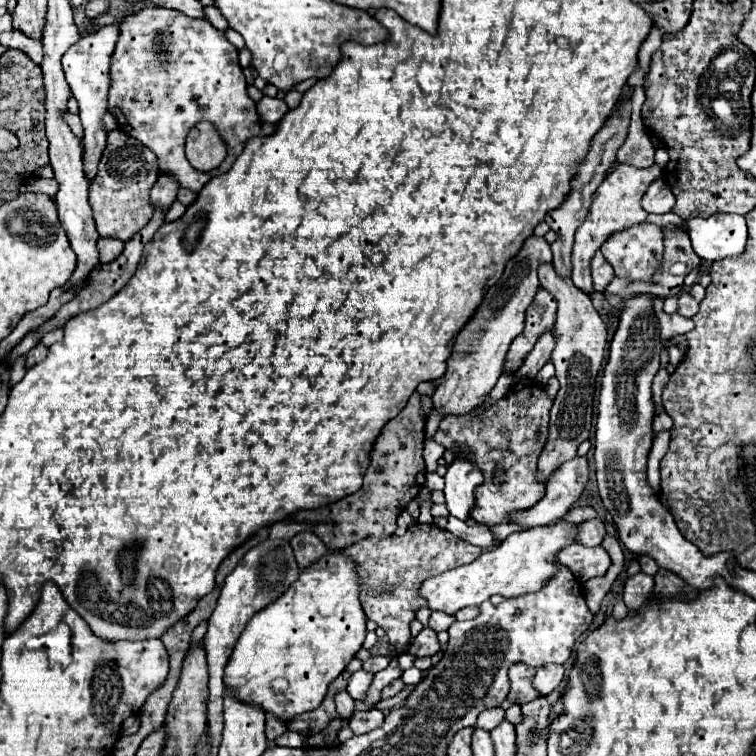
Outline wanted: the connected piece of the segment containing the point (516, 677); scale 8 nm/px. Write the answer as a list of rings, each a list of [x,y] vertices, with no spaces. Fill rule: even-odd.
[[[512,664],[508,670],[508,678],[510,678],[510,694],[508,694],[508,702],[530,702],[534,698],[538,698],[540,694],[532,688],[532,676],[534,676],[536,668],[526,666],[526,664]]]

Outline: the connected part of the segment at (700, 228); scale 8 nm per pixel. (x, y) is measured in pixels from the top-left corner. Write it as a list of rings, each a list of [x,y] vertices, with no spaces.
[[[737,214],[692,218],[682,228],[688,232],[694,252],[710,262],[742,254],[748,238],[746,219]]]

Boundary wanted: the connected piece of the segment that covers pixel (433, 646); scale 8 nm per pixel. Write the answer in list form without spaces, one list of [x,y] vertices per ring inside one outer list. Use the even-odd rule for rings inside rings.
[[[424,628],[424,630],[412,640],[412,644],[408,646],[408,652],[410,652],[412,656],[420,658],[420,656],[432,656],[432,654],[436,654],[440,648],[442,648],[442,646],[440,646],[440,642],[438,642],[438,638],[436,638],[436,632],[434,632],[432,628]]]

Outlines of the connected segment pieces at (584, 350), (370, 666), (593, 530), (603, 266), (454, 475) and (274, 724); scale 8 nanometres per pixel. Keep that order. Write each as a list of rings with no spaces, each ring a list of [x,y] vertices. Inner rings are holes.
[[[542,264],[538,268],[538,278],[542,288],[554,294],[554,298],[558,300],[558,318],[552,330],[556,340],[552,352],[552,364],[556,366],[556,378],[560,380],[560,390],[550,410],[550,436],[538,460],[538,478],[546,482],[552,470],[564,464],[566,460],[572,460],[576,456],[578,444],[590,436],[596,376],[602,366],[604,348],[608,343],[608,330],[600,314],[594,310],[588,294],[578,290],[572,284],[572,280],[560,278],[554,272],[552,264]]]
[[[414,524],[404,536],[364,538],[346,548],[346,554],[358,562],[358,574],[362,578],[360,602],[366,618],[374,620],[390,640],[390,652],[386,656],[374,656],[362,664],[366,672],[376,674],[384,670],[392,658],[404,652],[412,640],[410,622],[414,620],[416,610],[426,606],[426,600],[420,596],[420,584],[430,576],[476,560],[482,554],[482,548],[468,544],[434,524]]]
[[[594,518],[594,520],[586,520],[580,524],[580,542],[586,544],[586,546],[598,546],[606,536],[606,526],[600,518]]]
[[[598,250],[590,262],[590,270],[592,270],[592,282],[594,282],[594,290],[602,292],[614,278],[614,270],[612,266],[606,262],[606,258],[602,256],[602,252]]]
[[[454,460],[448,466],[448,472],[444,476],[446,486],[444,486],[444,496],[446,496],[446,508],[450,510],[452,516],[466,520],[470,516],[470,508],[476,506],[476,496],[474,490],[476,486],[482,484],[482,472],[462,460]]]
[[[266,712],[266,738],[268,738],[268,740],[274,740],[274,738],[278,738],[284,730],[286,730],[286,724],[284,724],[280,718],[276,718],[274,714]]]

